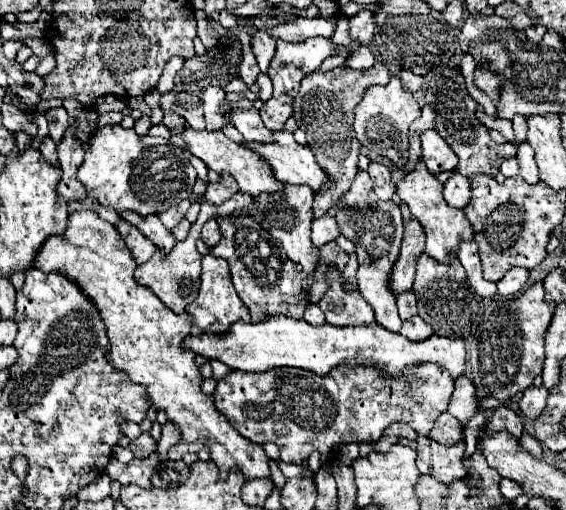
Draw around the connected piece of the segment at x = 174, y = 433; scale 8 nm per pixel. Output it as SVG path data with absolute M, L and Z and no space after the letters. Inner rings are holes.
M167 422L167 424L163 426L163 436L161 436L161 440L157 442L157 452L159 452L161 460L167 460L167 450L169 450L171 446L175 446L177 442L179 442L179 430L175 430L175 428L171 426L171 422Z

